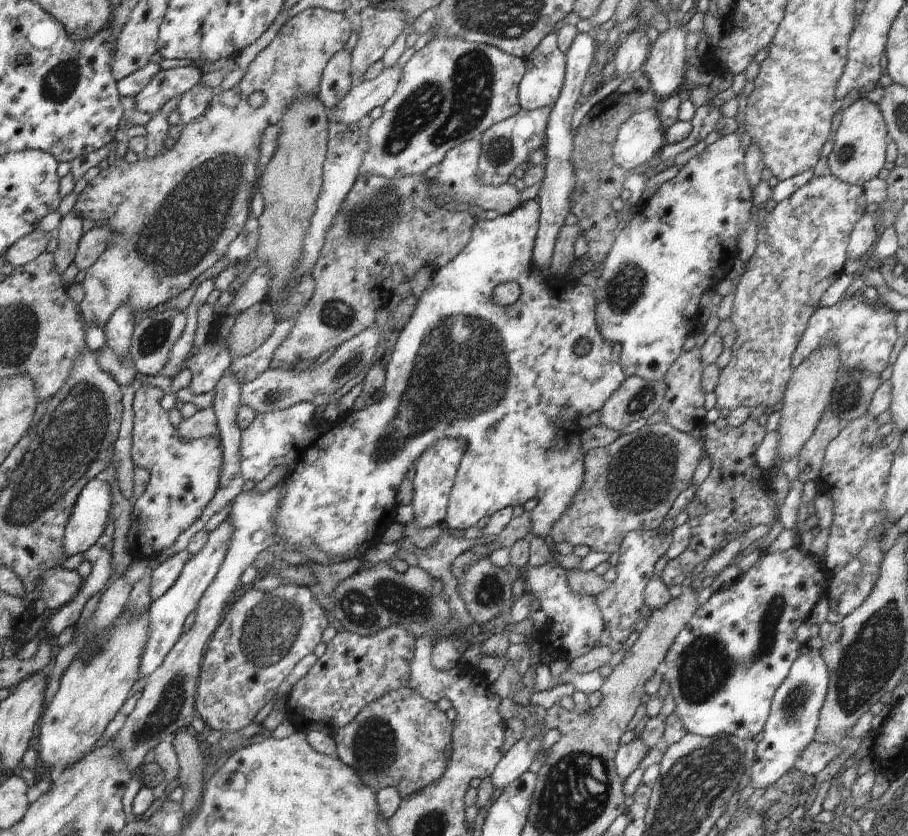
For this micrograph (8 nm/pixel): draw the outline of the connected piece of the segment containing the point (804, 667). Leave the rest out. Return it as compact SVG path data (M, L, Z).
M810 649L800 655L790 667L784 682L776 689L768 718L762 731L762 740L757 742L750 772L750 780L754 788L767 788L780 780L790 768L794 768L795 760L802 751L816 740L816 729L819 723L819 712L828 699L829 670L822 658L820 649Z

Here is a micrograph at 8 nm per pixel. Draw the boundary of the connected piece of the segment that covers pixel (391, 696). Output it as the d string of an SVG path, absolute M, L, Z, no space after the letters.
M400 687L385 692L383 700L373 700L360 711L350 724L340 727L333 739L340 761L352 767L360 780L364 781L375 793L386 787L394 787L402 799L413 792L436 782L448 766L449 758L444 756L444 748L451 743L453 722L440 711L434 699L420 696L410 687Z

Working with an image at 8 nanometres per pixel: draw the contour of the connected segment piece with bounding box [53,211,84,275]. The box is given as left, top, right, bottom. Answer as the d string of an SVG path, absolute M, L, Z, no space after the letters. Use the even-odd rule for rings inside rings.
M70 211L61 218L58 230L58 250L53 253L55 267L62 274L75 259L78 243L82 238L82 219Z

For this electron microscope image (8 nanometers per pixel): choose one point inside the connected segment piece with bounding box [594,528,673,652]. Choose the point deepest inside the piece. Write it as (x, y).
(620, 603)

